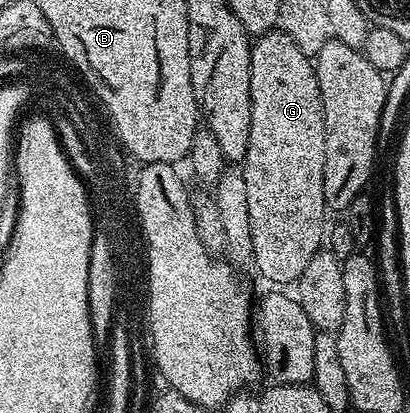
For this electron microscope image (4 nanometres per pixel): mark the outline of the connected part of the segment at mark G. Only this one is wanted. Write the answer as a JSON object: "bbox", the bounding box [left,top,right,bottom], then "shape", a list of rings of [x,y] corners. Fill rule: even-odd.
{"bbox":[241,28,328,283],"shape":[[[276,28],[258,35],[254,39],[251,48],[251,123],[249,124],[249,140],[247,151],[241,163],[241,171],[245,180],[246,199],[249,206],[249,228],[252,230],[254,269],[260,270],[271,282],[298,283],[301,272],[305,272],[305,264],[313,258],[316,252],[325,242],[325,222],[323,226],[323,214],[328,213],[325,204],[325,192],[323,191],[323,169],[325,168],[325,120],[323,119],[323,105],[321,104],[321,92],[317,84],[317,76],[312,59],[297,48],[295,41],[282,29]]]}

